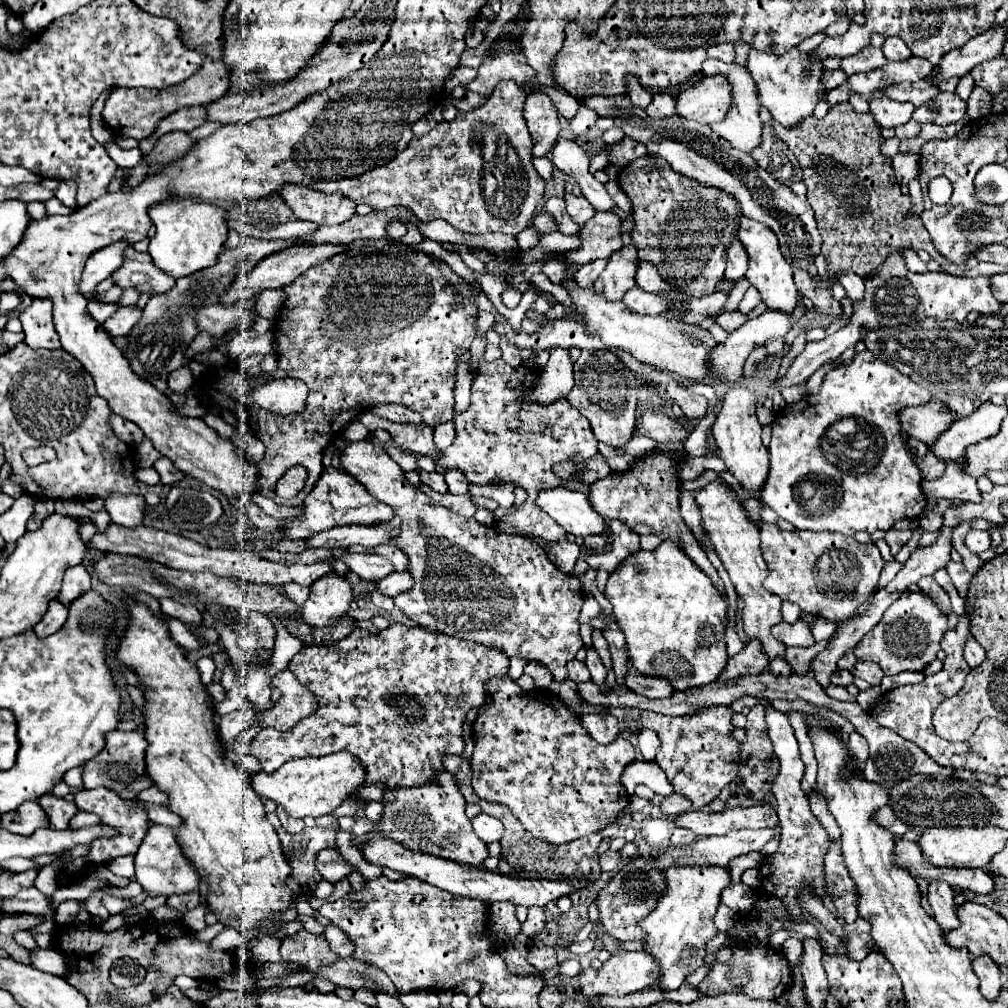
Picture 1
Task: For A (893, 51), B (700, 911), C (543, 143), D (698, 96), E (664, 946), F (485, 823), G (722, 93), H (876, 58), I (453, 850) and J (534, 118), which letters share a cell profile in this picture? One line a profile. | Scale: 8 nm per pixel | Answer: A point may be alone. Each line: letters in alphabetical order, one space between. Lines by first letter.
A
B E
C J
D G
F
H
I

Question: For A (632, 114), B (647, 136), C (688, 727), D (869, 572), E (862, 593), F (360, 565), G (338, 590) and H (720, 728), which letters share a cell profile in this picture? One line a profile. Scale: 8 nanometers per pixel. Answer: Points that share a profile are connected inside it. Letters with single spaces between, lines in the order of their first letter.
A B
C H
D E
F
G

